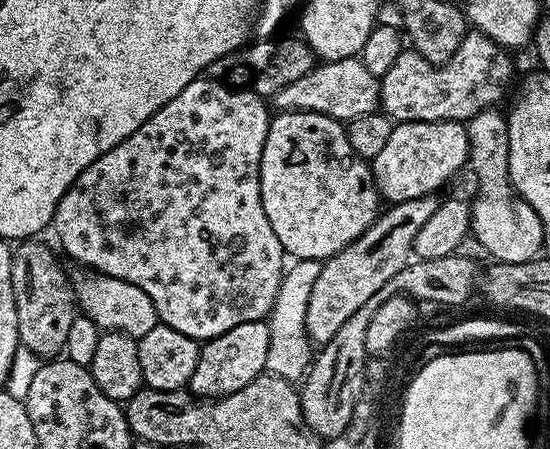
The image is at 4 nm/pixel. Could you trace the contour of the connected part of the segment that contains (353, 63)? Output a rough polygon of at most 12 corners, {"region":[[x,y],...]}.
{"region":[[358,56],[315,63],[272,98],[278,112],[349,122],[379,111]]}

